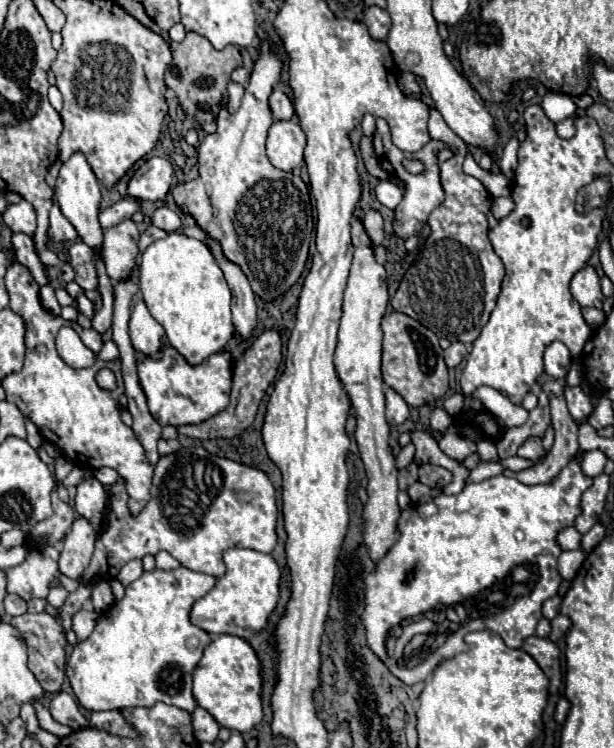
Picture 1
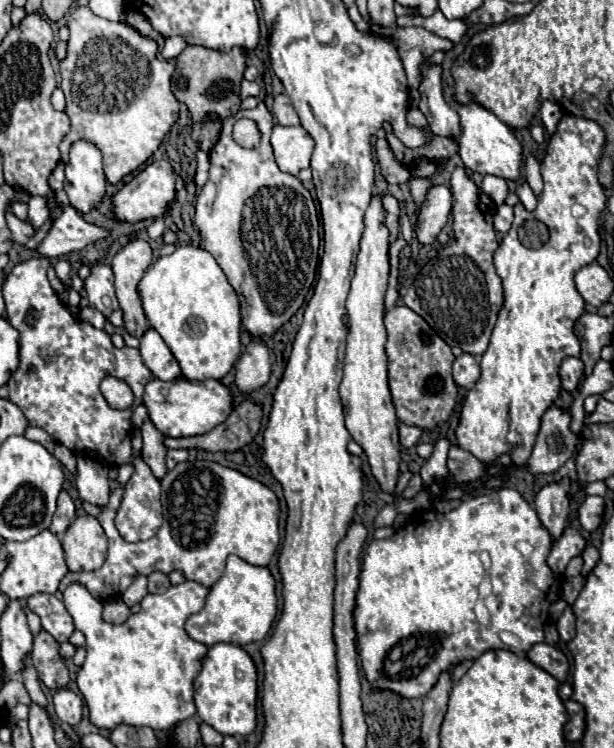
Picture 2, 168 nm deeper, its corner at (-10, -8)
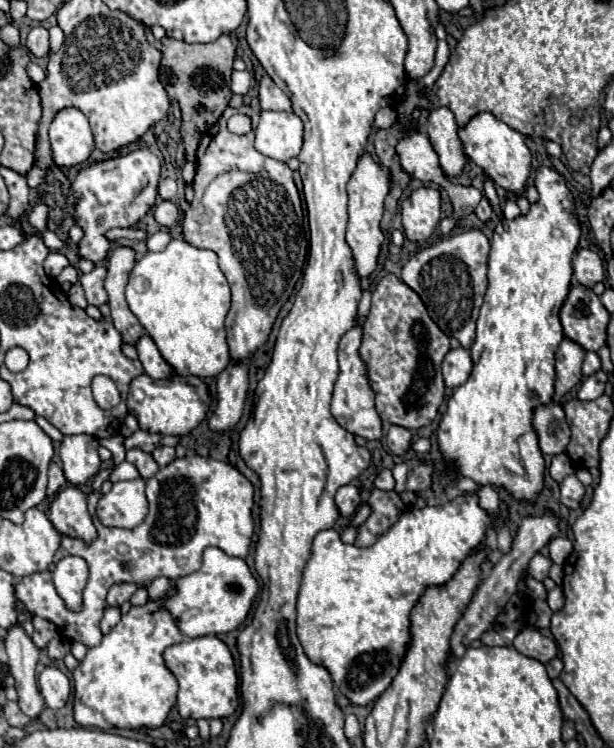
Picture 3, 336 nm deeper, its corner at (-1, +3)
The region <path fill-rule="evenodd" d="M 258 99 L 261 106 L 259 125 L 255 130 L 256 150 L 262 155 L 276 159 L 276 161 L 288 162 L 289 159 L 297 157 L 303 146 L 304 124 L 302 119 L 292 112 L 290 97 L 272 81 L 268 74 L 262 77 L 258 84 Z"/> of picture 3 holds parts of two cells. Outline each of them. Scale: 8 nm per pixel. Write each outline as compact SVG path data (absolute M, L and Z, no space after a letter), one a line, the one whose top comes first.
M268 74L262 77L258 84L258 99L263 111L290 111L292 104L290 97L272 81Z
M261 110L259 125L255 130L256 150L262 155L288 162L297 157L303 146L304 124L290 111Z

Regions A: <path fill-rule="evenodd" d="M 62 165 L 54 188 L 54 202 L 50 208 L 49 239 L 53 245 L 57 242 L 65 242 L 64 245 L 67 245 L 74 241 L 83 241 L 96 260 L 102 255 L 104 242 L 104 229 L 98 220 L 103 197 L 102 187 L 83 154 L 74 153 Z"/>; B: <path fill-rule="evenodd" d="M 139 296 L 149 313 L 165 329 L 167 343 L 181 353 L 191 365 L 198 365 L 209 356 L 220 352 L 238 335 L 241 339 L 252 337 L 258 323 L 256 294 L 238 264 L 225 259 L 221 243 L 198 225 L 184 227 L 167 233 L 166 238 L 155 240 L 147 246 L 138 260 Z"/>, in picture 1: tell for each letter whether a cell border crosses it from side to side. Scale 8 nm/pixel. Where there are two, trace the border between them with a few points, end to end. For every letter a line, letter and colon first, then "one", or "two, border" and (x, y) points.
A: two, border (54, 201), (58, 203), (60, 211), (72, 225), (79, 239)
B: two, border (180, 230), (201, 241), (210, 250), (221, 270), (231, 295), (231, 319), (236, 334)

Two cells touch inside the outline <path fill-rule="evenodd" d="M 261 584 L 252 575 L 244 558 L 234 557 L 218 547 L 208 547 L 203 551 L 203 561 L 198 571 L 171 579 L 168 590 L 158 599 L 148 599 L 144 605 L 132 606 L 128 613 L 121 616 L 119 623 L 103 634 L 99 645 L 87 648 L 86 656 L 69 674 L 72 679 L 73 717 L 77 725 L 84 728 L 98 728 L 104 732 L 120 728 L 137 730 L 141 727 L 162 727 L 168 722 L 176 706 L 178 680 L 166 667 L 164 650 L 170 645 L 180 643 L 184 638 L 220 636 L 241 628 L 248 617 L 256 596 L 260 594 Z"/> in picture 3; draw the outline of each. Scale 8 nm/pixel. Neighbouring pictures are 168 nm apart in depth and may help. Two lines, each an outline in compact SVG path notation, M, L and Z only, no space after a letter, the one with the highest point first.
M211 546L203 551L198 571L177 579L175 595L168 598L166 607L184 638L220 636L241 628L256 596L260 594L260 586L244 558L228 555L222 549Z
M171 579L168 590L158 599L148 599L144 605L132 606L128 613L121 616L119 623L103 634L99 645L87 648L86 656L69 674L72 679L73 717L77 725L84 728L98 728L104 732L120 728L137 730L141 727L162 727L168 722L176 706L178 680L174 673L166 667L164 650L170 645L183 641L183 633L179 631L176 620L166 607L168 598L175 595L177 579Z

